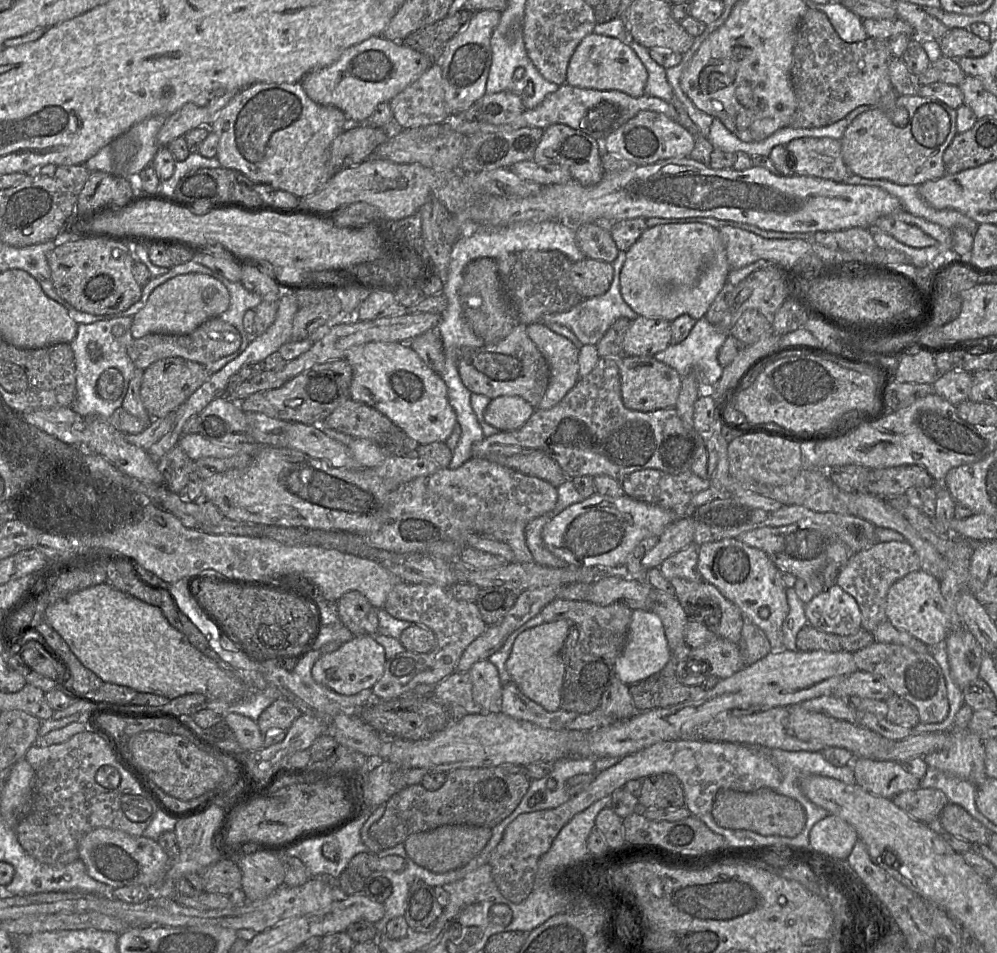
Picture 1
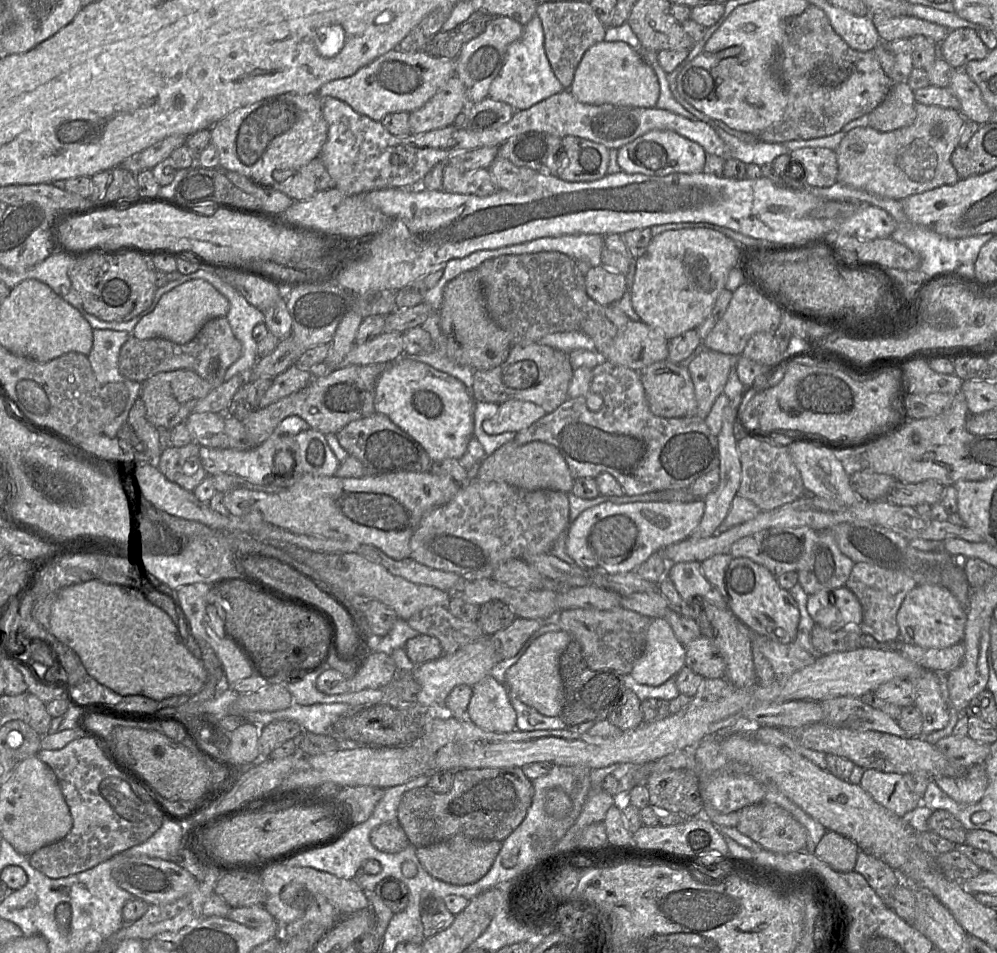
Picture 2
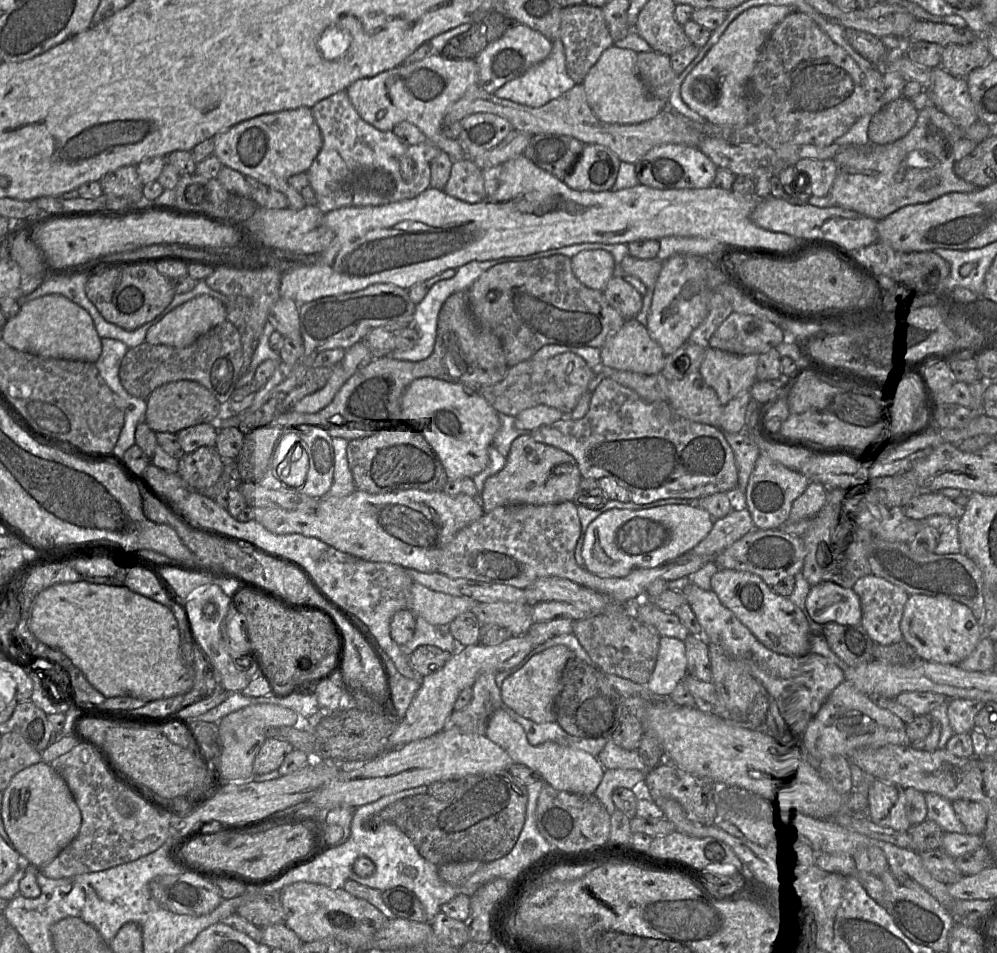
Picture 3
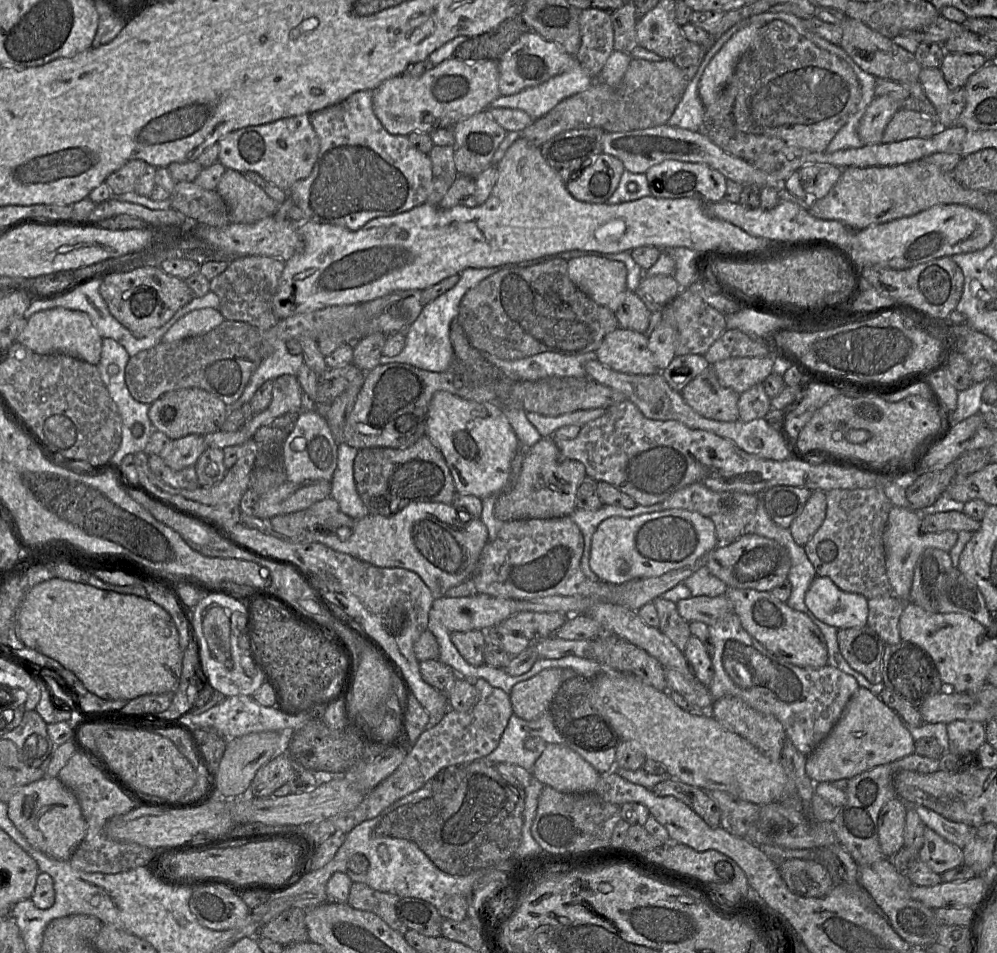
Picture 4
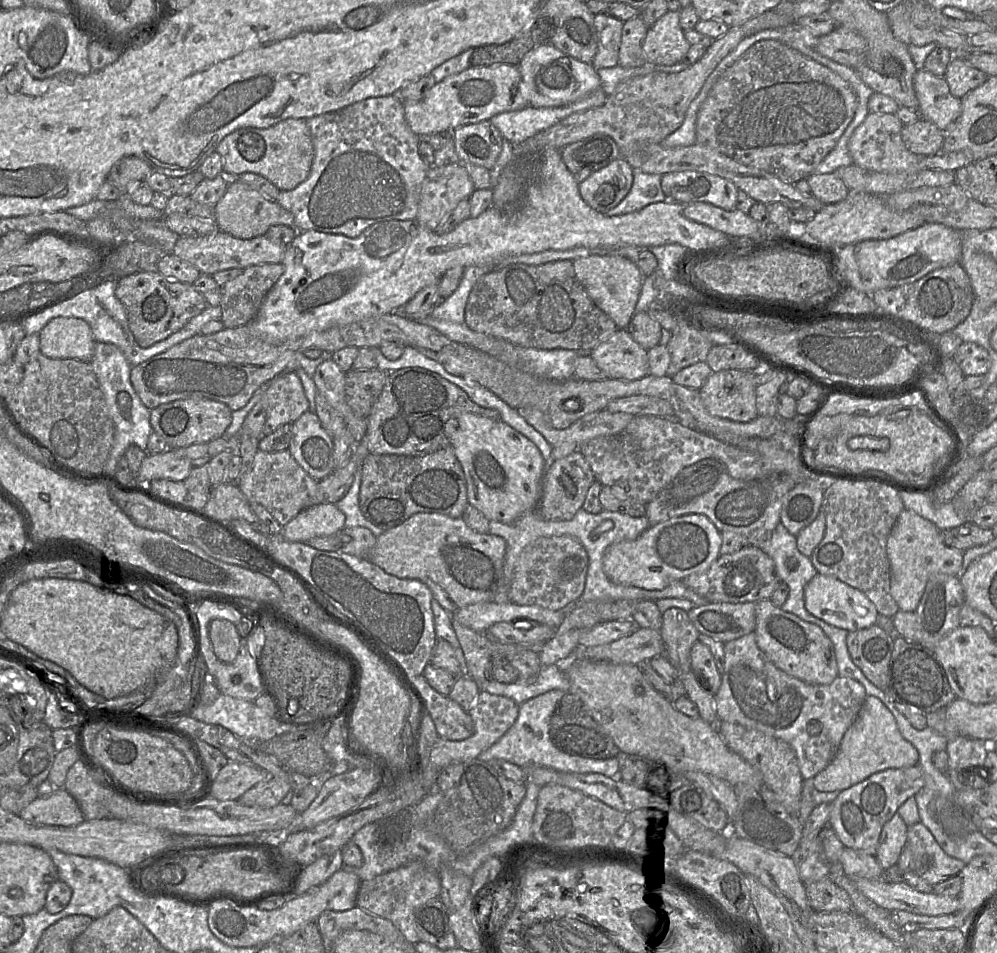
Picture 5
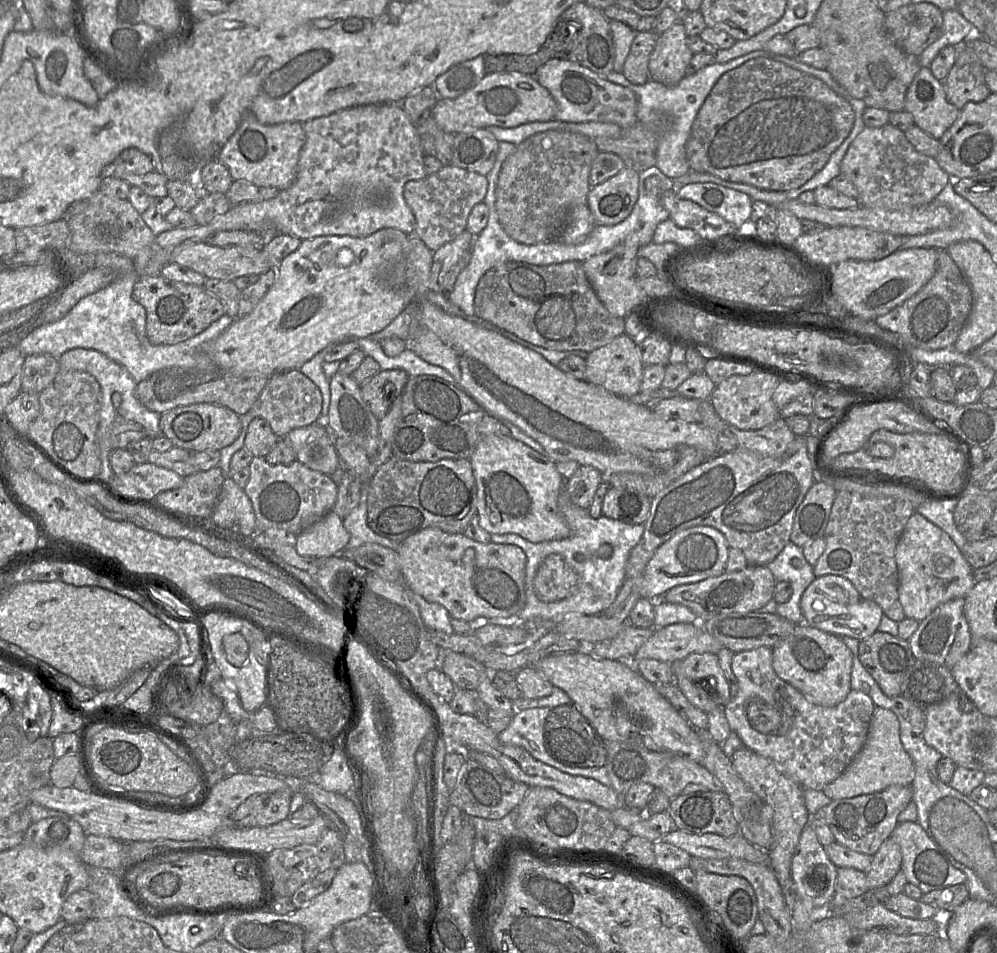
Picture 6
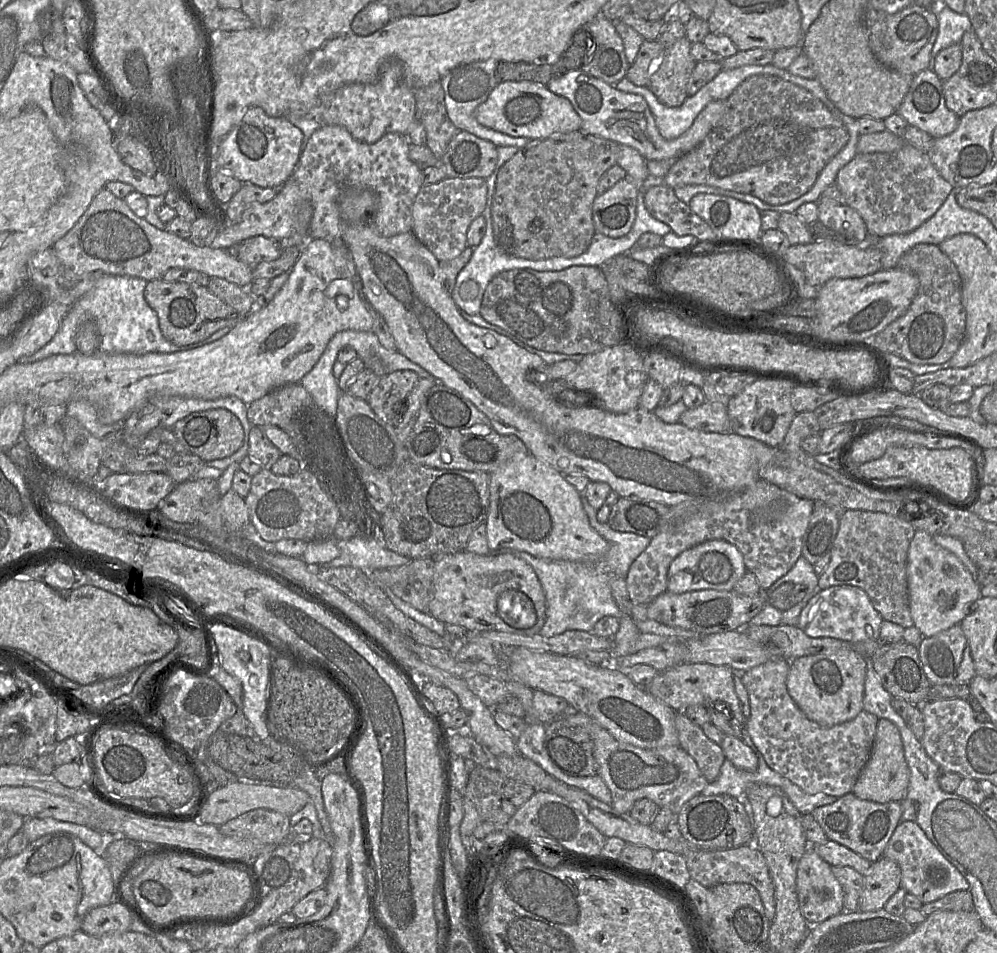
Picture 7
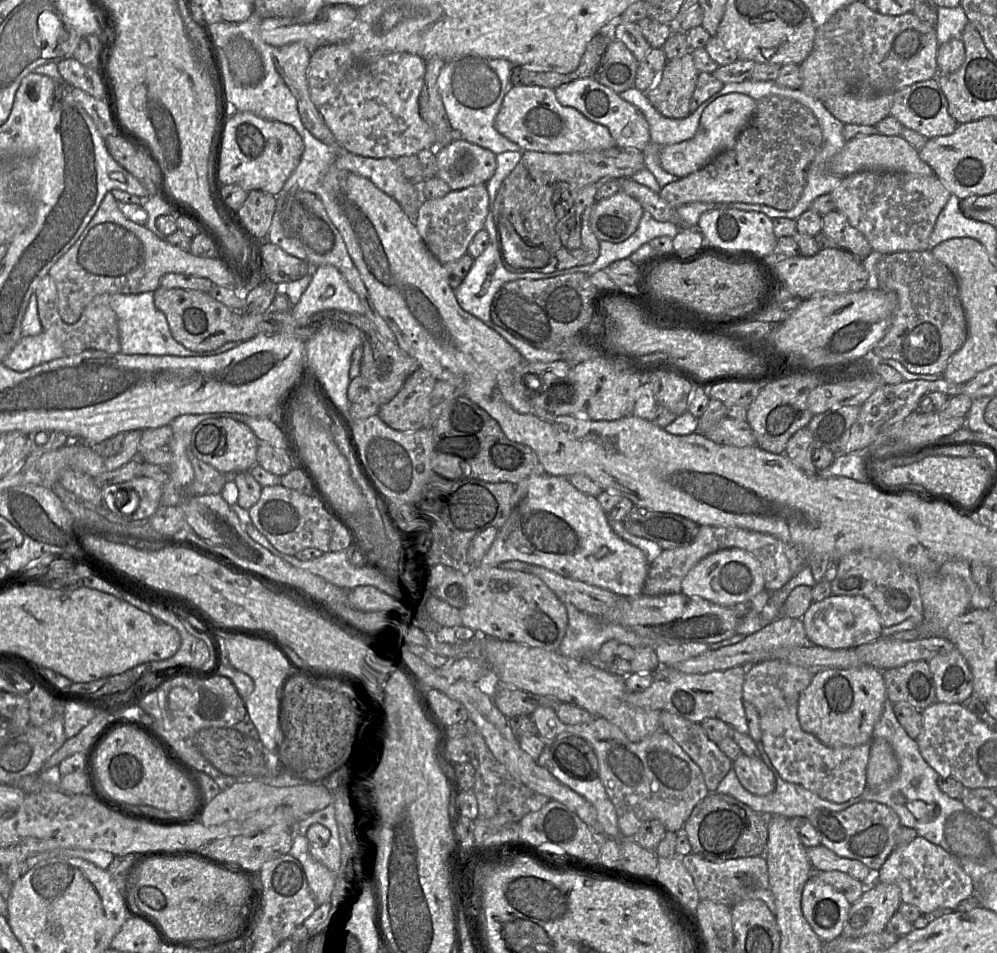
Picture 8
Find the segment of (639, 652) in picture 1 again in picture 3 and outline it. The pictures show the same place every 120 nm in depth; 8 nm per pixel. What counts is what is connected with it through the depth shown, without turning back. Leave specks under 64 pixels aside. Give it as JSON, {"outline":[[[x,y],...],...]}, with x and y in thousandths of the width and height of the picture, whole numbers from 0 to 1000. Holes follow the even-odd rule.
{"outline":[[[662,668],[658,698],[649,722],[655,728],[672,730],[689,707],[686,673],[676,668]]]}

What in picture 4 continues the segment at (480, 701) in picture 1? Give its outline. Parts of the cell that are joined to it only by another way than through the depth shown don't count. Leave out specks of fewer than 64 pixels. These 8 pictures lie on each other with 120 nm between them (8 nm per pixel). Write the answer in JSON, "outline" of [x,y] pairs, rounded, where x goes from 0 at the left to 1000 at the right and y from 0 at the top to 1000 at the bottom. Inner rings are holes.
{"outline":[[[549,781],[536,803],[534,813],[545,824],[563,832],[601,833],[603,812],[565,781]]]}

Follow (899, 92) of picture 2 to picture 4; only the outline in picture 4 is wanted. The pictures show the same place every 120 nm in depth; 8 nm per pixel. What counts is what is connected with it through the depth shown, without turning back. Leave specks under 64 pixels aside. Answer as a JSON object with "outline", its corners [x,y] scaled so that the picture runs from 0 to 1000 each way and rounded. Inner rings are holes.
{"outline":[[[902,113],[890,130],[885,150],[895,150],[912,145],[932,145],[944,133],[941,127],[929,123],[924,116]]]}

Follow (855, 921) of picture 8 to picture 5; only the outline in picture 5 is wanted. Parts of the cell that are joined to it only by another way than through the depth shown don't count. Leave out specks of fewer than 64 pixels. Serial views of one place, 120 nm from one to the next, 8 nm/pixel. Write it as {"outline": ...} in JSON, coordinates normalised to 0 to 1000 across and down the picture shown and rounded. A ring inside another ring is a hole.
{"outline":[[[901,853],[886,867],[878,899],[887,914],[900,907],[910,884],[910,871]]]}

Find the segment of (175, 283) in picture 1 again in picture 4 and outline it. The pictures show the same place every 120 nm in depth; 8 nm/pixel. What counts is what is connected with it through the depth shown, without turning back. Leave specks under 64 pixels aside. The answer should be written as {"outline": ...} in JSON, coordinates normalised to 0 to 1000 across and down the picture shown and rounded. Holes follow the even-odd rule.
{"outline":[[[203,323],[182,333],[163,352],[162,359],[175,359],[188,354],[206,350],[221,341],[226,334],[219,324]]]}

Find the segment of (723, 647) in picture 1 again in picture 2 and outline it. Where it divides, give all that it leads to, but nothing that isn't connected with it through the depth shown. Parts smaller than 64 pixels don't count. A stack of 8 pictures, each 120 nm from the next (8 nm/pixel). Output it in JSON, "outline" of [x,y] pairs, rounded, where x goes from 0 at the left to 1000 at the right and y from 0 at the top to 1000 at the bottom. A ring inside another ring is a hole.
{"outline":[[[701,667],[688,677],[687,698],[707,712],[727,711],[728,696],[716,675]]]}

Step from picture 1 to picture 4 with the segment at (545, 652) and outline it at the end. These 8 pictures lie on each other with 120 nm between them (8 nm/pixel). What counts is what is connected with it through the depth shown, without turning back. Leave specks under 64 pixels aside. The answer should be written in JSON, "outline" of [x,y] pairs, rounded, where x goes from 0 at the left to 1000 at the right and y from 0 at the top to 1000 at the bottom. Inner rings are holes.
{"outline":[[[550,701],[520,716],[511,728],[516,749],[528,757],[540,754],[551,747],[555,733],[567,714],[578,708],[571,701]]]}

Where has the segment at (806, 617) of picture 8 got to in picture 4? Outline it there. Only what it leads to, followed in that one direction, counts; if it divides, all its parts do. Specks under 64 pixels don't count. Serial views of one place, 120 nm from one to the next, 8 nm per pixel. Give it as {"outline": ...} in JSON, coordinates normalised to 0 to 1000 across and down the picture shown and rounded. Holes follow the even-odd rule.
{"outline":[[[828,604],[815,609],[807,634],[820,650],[840,660],[870,655],[871,630],[864,623],[845,620]]]}

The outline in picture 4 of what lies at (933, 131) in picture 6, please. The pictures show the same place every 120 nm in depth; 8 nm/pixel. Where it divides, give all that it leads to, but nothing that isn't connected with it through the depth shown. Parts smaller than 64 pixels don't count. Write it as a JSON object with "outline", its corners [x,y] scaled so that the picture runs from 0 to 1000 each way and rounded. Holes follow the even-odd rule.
{"outline":[[[925,71],[922,85],[929,102],[938,112],[942,131],[945,134],[960,131],[968,112],[967,91],[953,92],[943,71]]]}

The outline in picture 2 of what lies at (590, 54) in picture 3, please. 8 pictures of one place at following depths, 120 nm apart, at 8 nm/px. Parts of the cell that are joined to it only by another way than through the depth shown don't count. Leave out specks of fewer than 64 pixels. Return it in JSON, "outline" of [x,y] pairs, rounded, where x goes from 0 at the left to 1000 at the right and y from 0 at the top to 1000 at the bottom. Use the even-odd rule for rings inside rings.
{"outline":[[[584,1],[541,2],[538,16],[544,24],[546,51],[553,71],[566,93],[572,93],[586,56],[607,42],[609,28],[600,20],[592,4]]]}

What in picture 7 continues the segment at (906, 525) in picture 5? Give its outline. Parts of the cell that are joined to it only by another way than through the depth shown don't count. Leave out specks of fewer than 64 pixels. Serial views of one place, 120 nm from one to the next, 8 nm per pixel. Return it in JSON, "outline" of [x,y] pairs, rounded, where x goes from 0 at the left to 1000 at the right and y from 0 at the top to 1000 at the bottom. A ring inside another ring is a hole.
{"outline":[[[919,556],[910,584],[912,639],[917,657],[934,668],[962,655],[984,625],[983,614],[964,589],[940,571],[936,562]]]}

